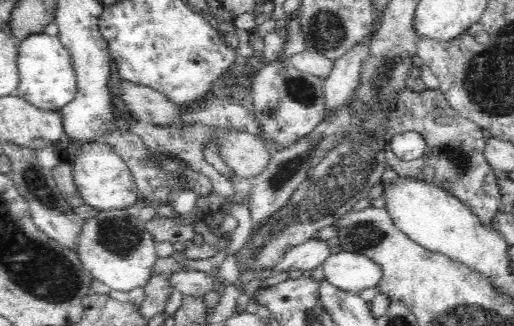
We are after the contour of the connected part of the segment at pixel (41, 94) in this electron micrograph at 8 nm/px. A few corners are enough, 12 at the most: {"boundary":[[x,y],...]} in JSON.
{"boundary":[[42,32],[17,48],[18,96],[60,110],[77,95],[72,56]]}

